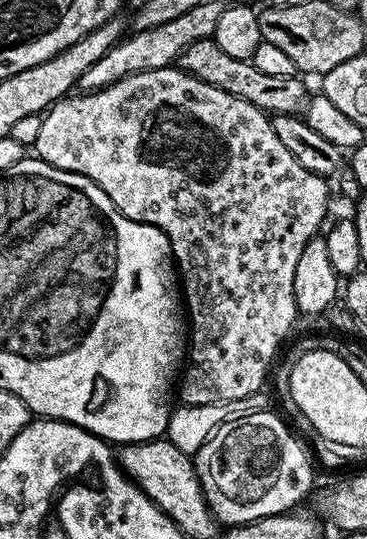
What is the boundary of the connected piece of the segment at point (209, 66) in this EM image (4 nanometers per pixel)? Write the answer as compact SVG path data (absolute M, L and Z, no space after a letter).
M212 38L191 42L191 46L187 46L187 50L183 50L177 57L175 64L182 72L245 100L266 114L291 116L300 113L307 103L307 91L300 75L263 74L263 70L255 70L252 60L231 58L231 54L226 54Z

